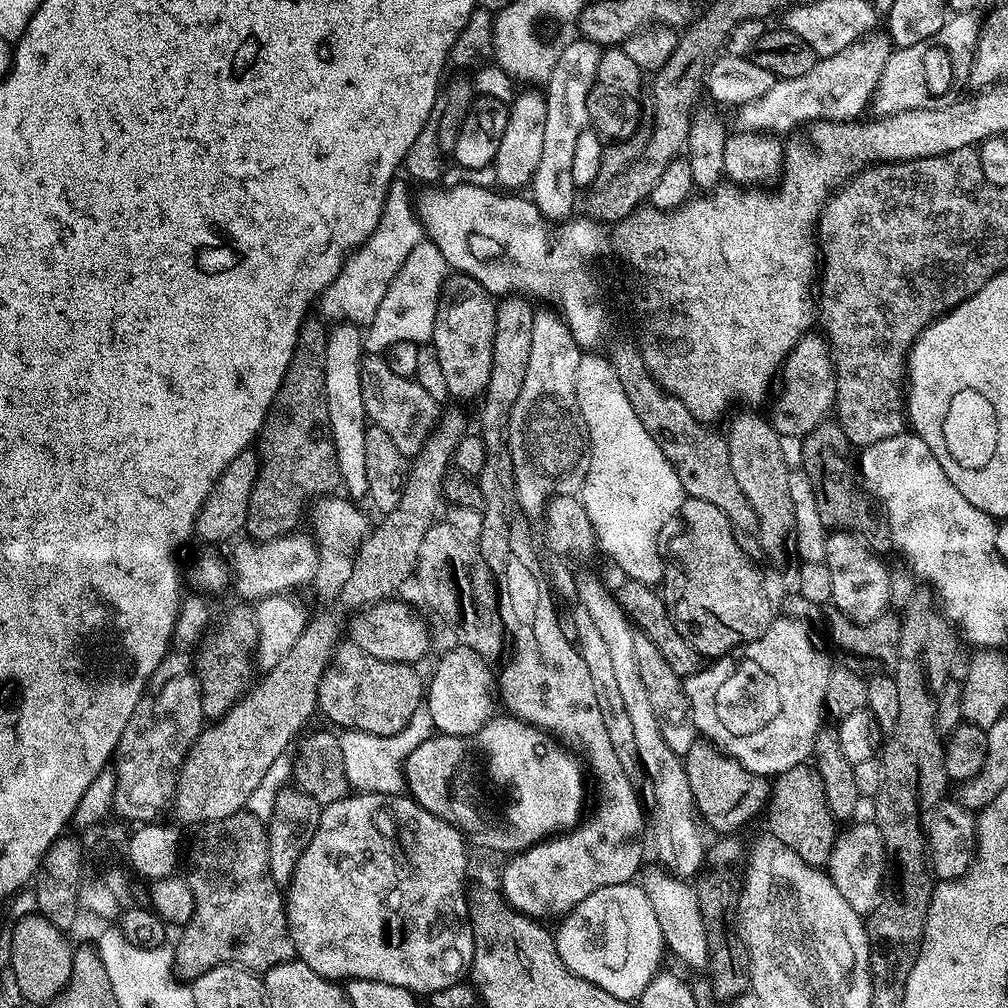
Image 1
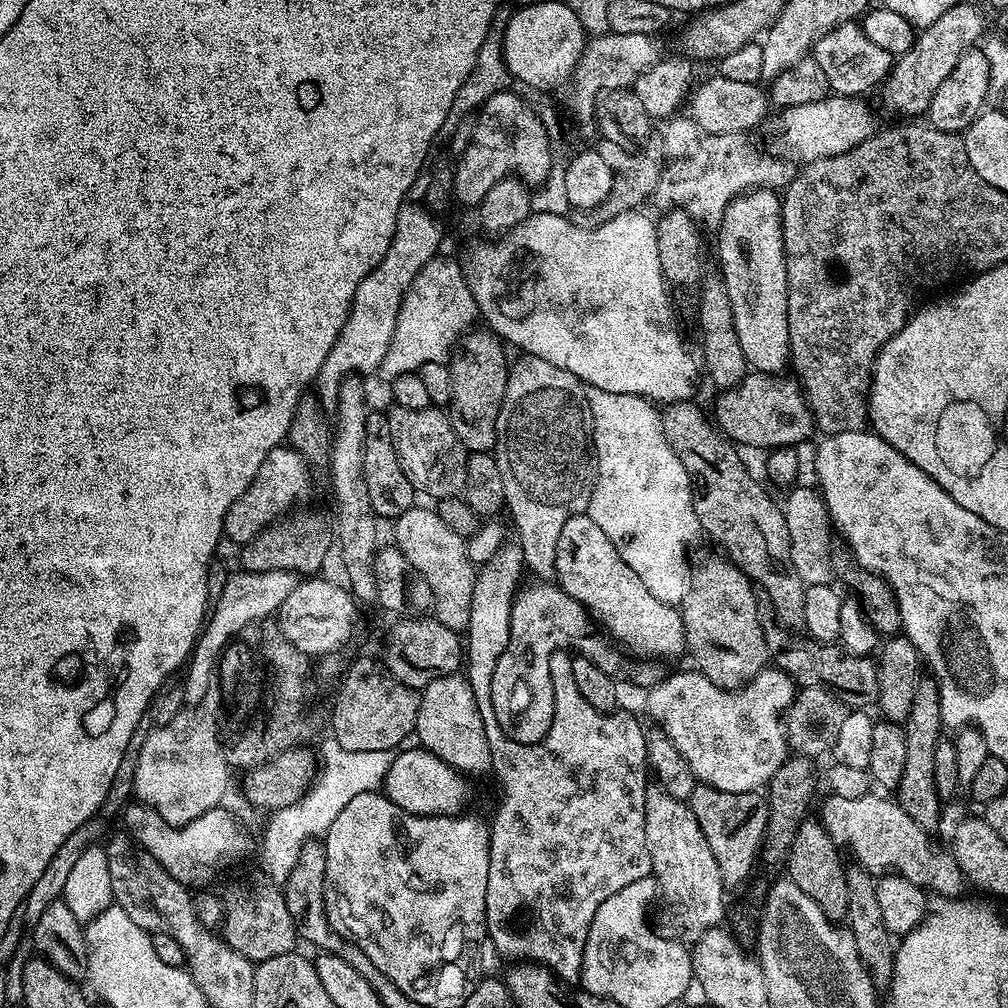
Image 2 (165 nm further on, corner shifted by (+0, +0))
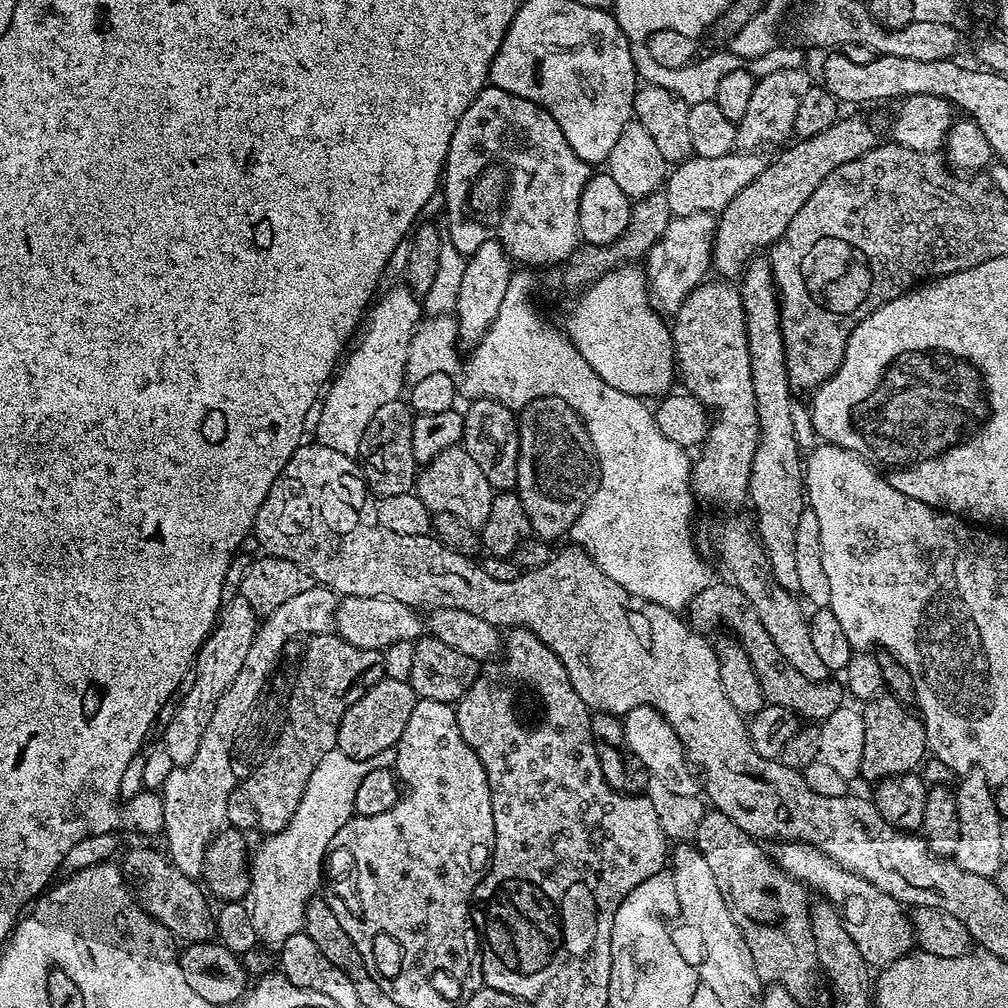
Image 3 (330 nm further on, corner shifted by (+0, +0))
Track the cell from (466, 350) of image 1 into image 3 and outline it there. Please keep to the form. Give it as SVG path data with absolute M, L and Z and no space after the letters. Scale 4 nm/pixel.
M487 398L473 399L464 415L464 435L462 445L470 458L486 474L486 479L495 490L512 490L518 478L518 450L520 449L520 430L518 416L513 409L502 402Z

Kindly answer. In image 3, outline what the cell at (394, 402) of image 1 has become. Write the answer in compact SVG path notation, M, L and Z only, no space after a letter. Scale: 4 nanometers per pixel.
M460 444L444 449L419 471L414 491L430 512L453 514L477 530L490 516L490 508L493 506L496 493L487 481L486 474L482 473L474 458L470 458L470 454L466 453Z

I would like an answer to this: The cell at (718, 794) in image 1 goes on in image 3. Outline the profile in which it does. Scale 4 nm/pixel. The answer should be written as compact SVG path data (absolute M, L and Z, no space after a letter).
M715 810L705 811L694 841L694 847L706 858L718 882L718 890L722 890L734 926L742 930L742 938L750 946L754 970L758 970L761 980L765 985L784 988L798 1001L807 1002L816 988L816 976L818 980L808 913L810 892L800 881L777 868L773 857L756 844L759 844L757 837Z

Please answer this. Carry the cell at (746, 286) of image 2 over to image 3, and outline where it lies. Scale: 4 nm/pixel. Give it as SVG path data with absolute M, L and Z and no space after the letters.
M753 258L739 277L738 287L746 318L746 342L750 346L750 366L754 378L754 398L760 423L760 441L754 454L748 483L748 500L756 511L754 527L768 559L772 577L787 592L799 593L794 537L798 518L806 507L802 452L796 445L796 424L792 421L794 393L784 365L784 343L780 333L780 298L767 259Z

